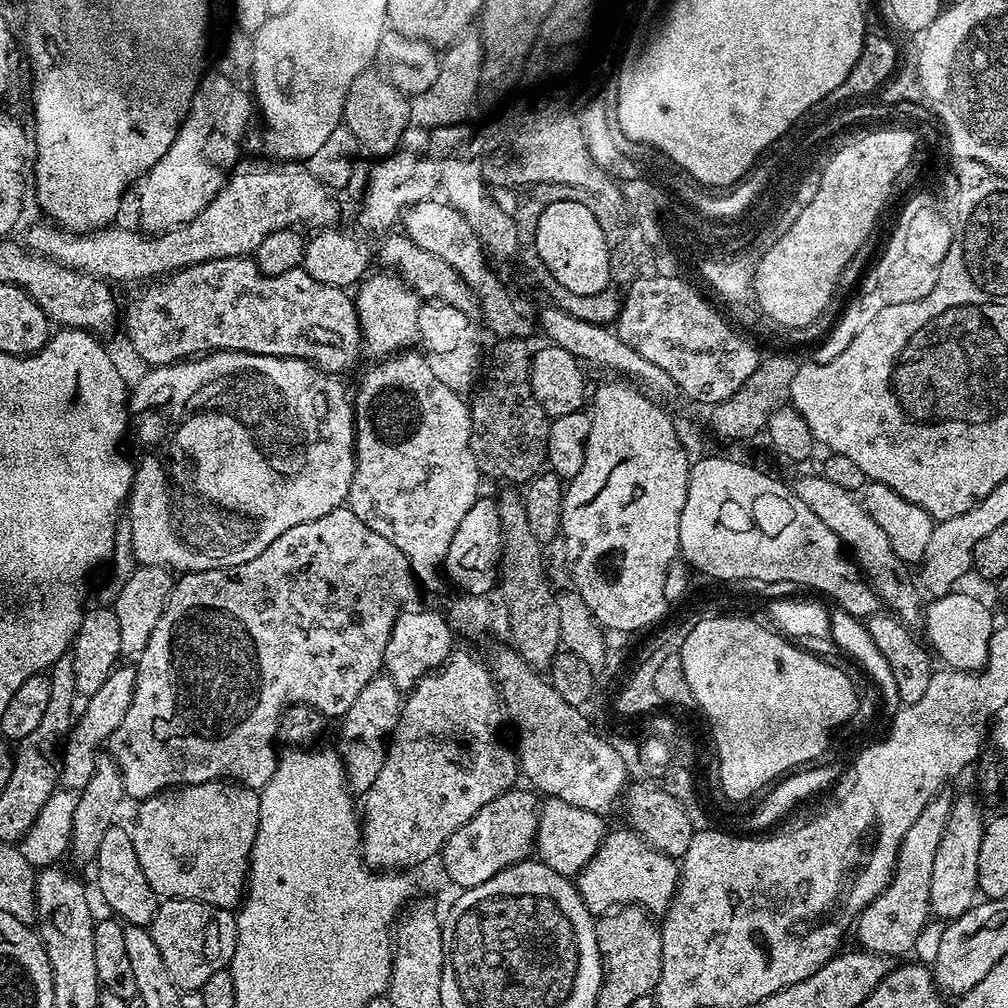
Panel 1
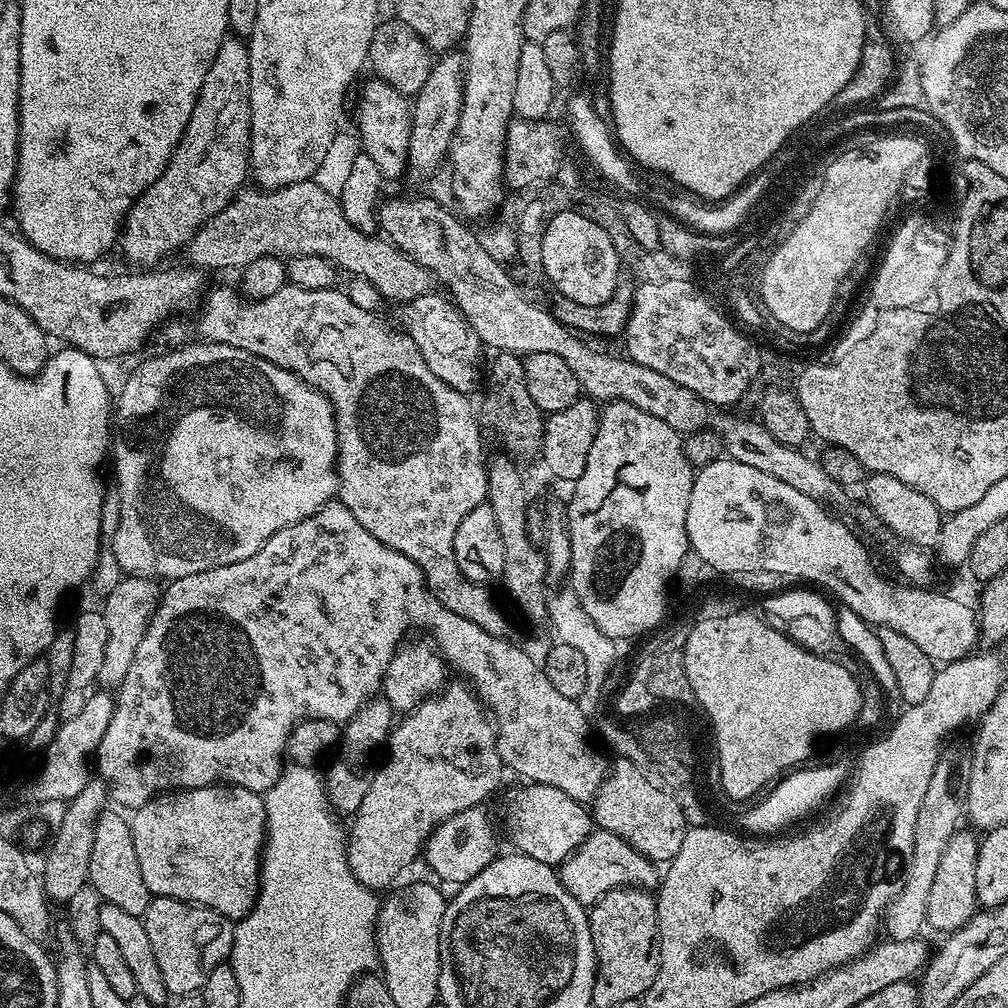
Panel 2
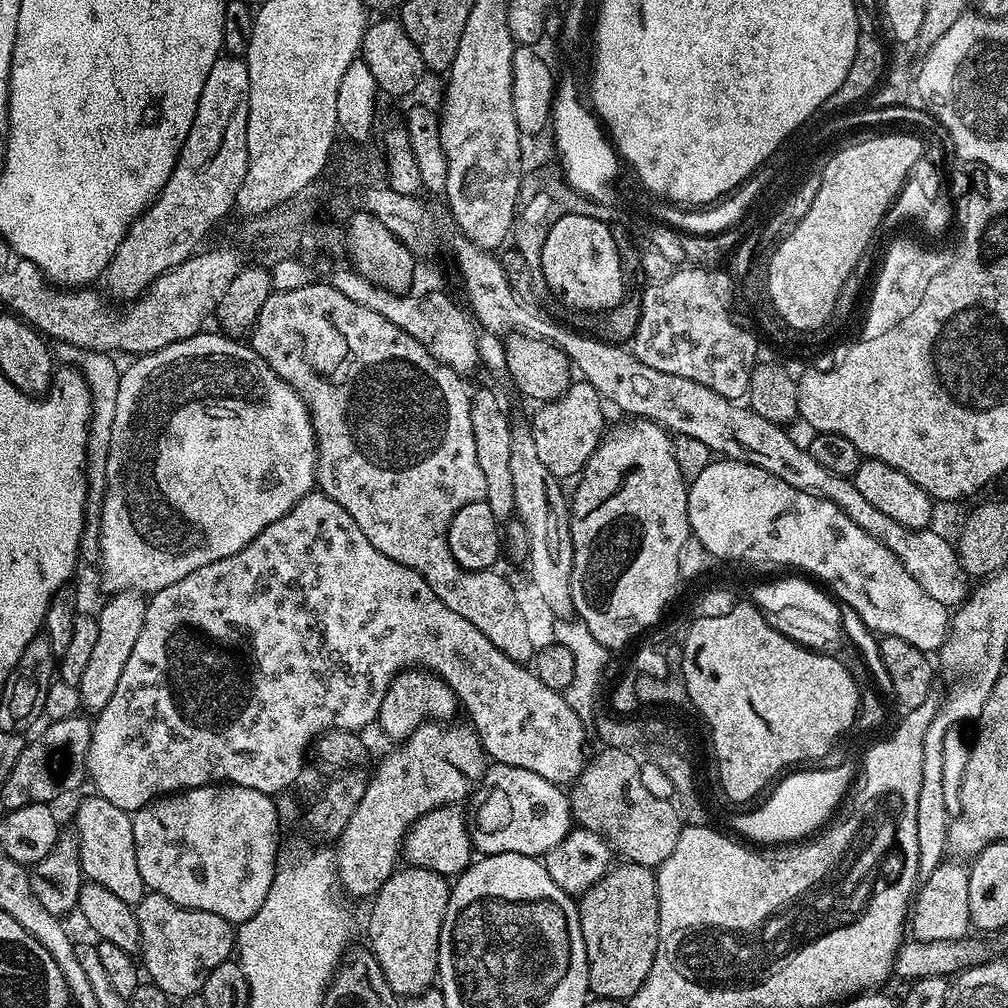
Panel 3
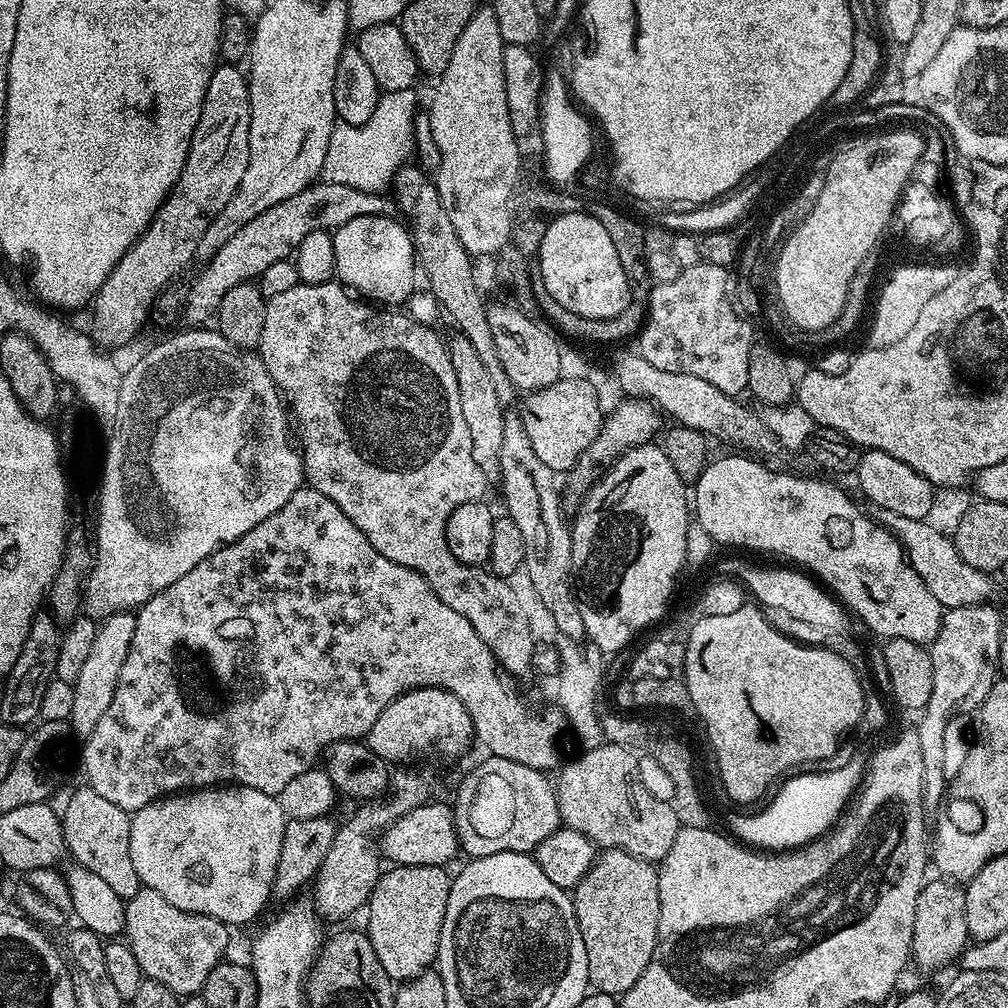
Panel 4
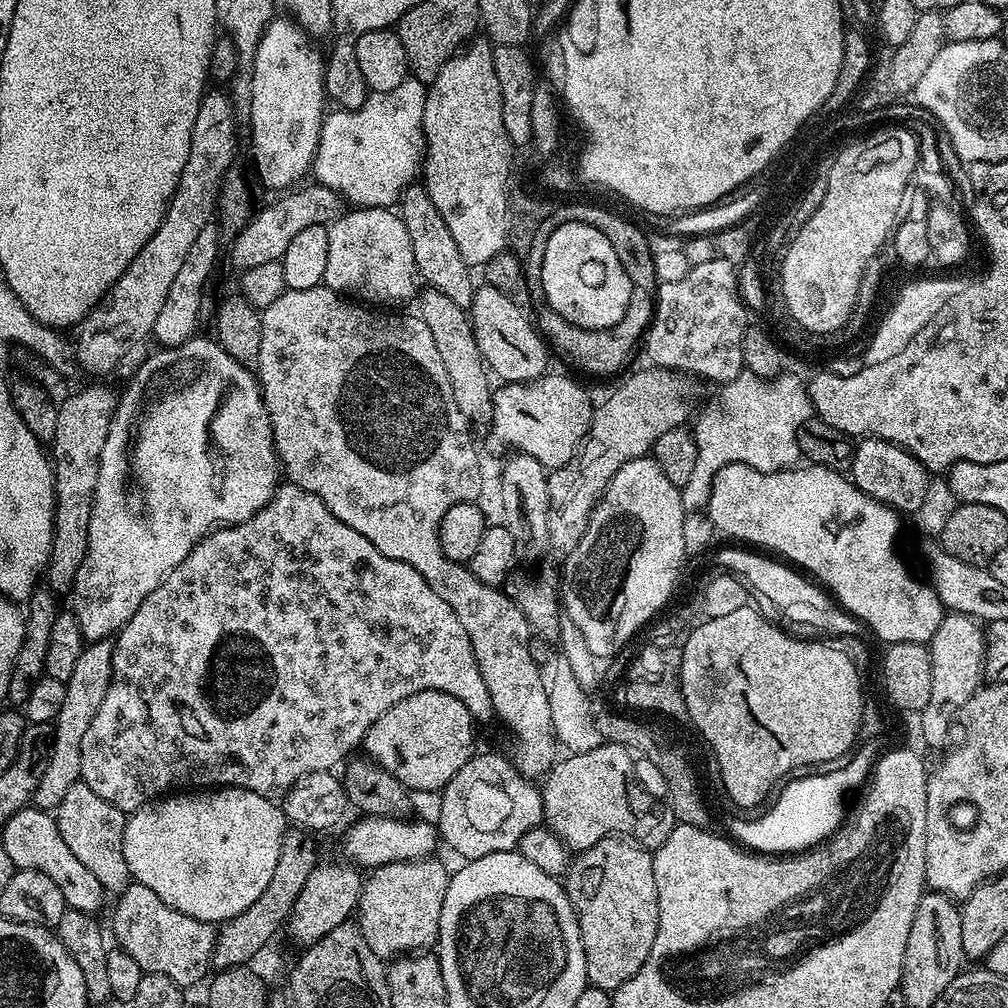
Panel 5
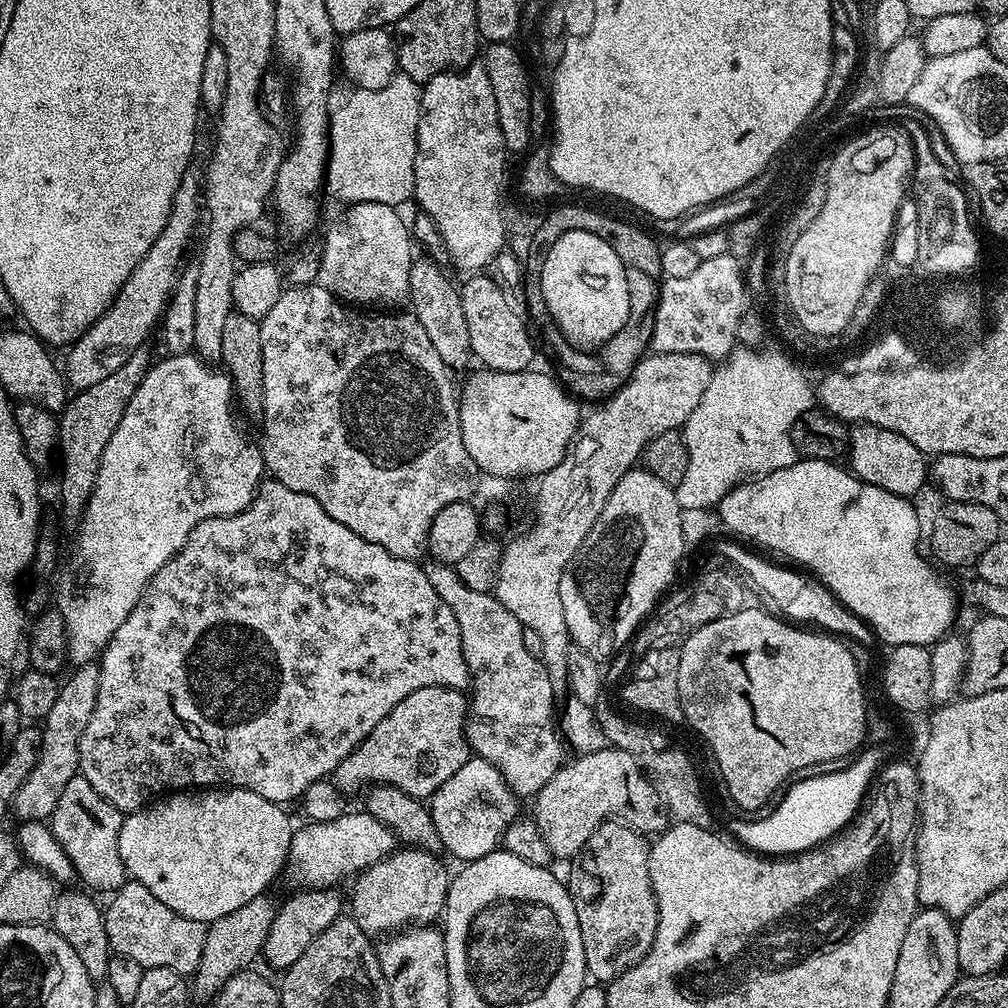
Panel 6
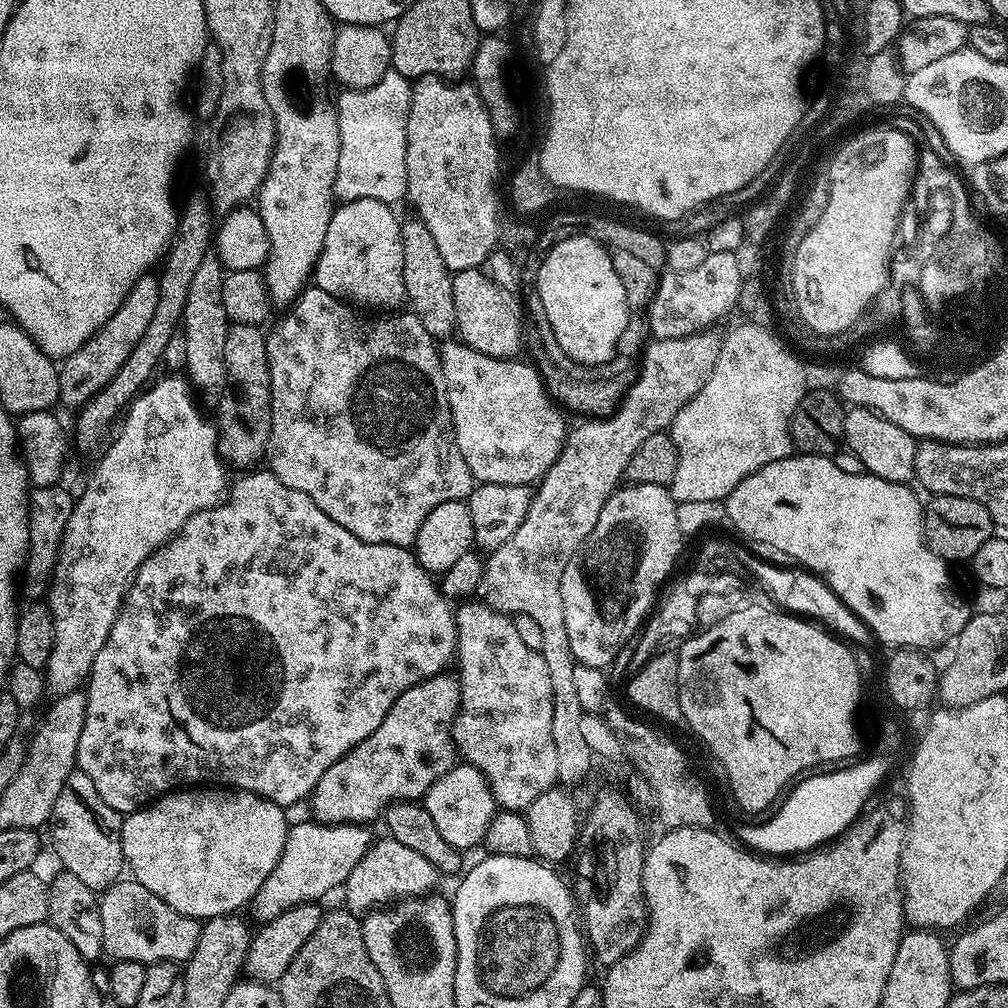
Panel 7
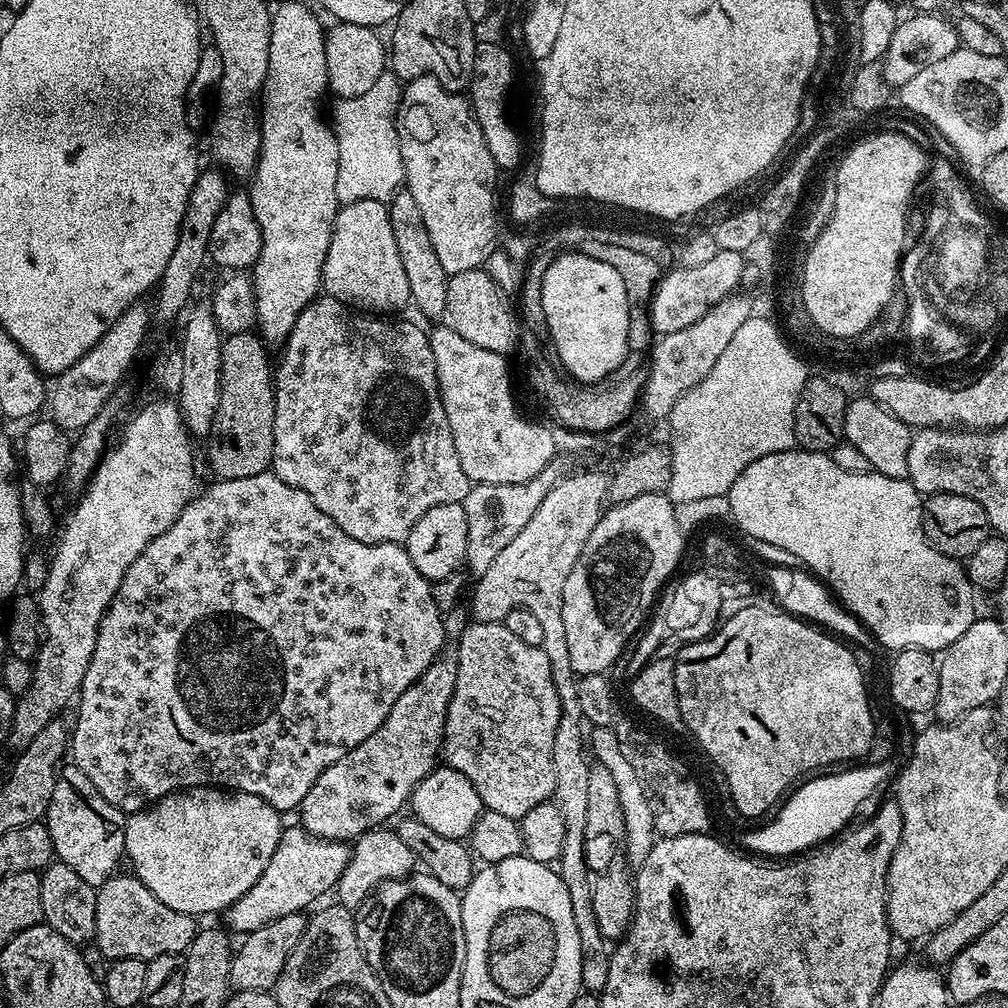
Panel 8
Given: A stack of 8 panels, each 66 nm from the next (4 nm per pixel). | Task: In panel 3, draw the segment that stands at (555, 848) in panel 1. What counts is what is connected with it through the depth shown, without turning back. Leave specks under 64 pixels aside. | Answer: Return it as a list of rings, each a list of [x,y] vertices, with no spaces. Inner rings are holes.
[[[493,763],[485,771],[484,777],[476,785],[471,797],[473,812],[470,812],[470,831],[472,846],[477,853],[496,856],[499,852],[513,852],[523,856],[543,858],[546,853],[574,827],[572,818],[572,801],[563,787],[552,784],[546,778],[533,774],[531,770],[522,770],[518,766],[506,766]]]

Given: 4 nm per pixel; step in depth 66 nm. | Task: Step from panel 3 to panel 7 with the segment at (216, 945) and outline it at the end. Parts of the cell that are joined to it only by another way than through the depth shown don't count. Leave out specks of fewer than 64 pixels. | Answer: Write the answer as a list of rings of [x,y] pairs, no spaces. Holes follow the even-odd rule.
[[[117,880],[104,889],[99,902],[104,956],[112,956],[113,961],[129,960],[146,966],[160,961],[187,962],[194,954],[194,946],[198,946],[201,921],[178,914],[178,910],[166,906],[158,894],[150,894],[137,880]]]

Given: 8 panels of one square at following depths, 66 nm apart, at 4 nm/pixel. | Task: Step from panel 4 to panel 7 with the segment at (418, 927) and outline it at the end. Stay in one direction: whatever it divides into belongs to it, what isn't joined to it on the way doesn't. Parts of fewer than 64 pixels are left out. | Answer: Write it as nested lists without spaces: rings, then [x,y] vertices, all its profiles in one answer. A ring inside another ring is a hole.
[[[391,838],[377,839],[369,848],[362,862],[350,870],[350,878],[342,885],[344,892],[343,907],[357,914],[367,914],[381,906],[387,906],[398,900],[406,900],[410,896],[427,896],[438,879],[436,867],[422,854],[402,846],[402,842]]]

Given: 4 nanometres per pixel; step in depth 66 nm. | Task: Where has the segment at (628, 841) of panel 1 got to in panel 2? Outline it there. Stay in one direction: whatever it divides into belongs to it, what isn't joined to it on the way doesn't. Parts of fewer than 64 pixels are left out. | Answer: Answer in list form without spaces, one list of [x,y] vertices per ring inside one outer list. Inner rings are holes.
[[[596,828],[570,853],[567,858],[558,865],[558,875],[562,886],[578,903],[591,906],[610,890],[615,888],[638,887],[652,890],[658,884],[657,865],[649,860],[634,846],[630,846],[618,834],[610,834],[610,830]]]

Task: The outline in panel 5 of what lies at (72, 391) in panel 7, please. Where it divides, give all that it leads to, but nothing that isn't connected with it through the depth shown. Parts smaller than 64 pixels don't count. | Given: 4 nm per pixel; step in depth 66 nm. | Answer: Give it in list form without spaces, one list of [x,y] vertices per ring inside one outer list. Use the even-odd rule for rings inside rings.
[[[205,91],[202,102],[198,106],[198,118],[194,122],[194,130],[190,138],[190,158],[186,158],[186,166],[180,175],[172,200],[164,210],[164,220],[158,226],[146,246],[138,250],[138,254],[120,278],[112,283],[110,291],[104,294],[98,307],[89,312],[79,325],[80,337],[74,340],[75,359],[79,367],[84,367],[88,372],[108,372],[139,340],[148,340],[152,334],[154,318],[158,318],[158,310],[162,310],[162,302],[166,302],[166,290],[174,283],[174,277],[182,266],[186,254],[198,238],[198,230],[202,230],[213,219],[218,208],[220,185],[225,176],[229,175],[232,159],[236,156],[236,116],[234,101],[227,91]]]

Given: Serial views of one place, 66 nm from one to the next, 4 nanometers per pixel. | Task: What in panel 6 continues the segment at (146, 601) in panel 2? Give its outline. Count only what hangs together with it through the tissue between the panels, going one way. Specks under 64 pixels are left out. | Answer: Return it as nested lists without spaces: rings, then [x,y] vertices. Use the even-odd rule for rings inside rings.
[[[96,662],[82,664],[75,671],[76,673],[68,681],[63,681],[60,684],[58,699],[54,702],[54,707],[50,709],[50,714],[46,714],[43,718],[38,762],[34,762],[34,770],[30,770],[26,782],[22,782],[18,794],[14,794],[12,799],[11,811],[14,816],[17,816],[17,821],[47,821],[58,806],[58,798],[62,798],[62,789],[70,783],[70,778],[74,778],[80,771],[80,743],[82,742],[82,734],[86,730],[86,722],[90,722],[90,714],[94,714],[94,702],[98,702],[100,665]]]

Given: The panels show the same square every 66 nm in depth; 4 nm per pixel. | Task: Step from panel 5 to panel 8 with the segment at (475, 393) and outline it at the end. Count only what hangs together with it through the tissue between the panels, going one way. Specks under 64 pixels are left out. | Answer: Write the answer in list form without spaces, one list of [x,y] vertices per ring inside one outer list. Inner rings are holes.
[[[401,190],[386,205],[395,245],[401,255],[402,267],[406,270],[411,303],[416,304],[417,310],[424,316],[443,317],[449,275],[442,270],[442,262],[438,262],[434,242],[430,242],[430,230],[426,230],[426,221],[422,218],[422,210],[418,210],[418,202],[414,202],[414,194]]]

